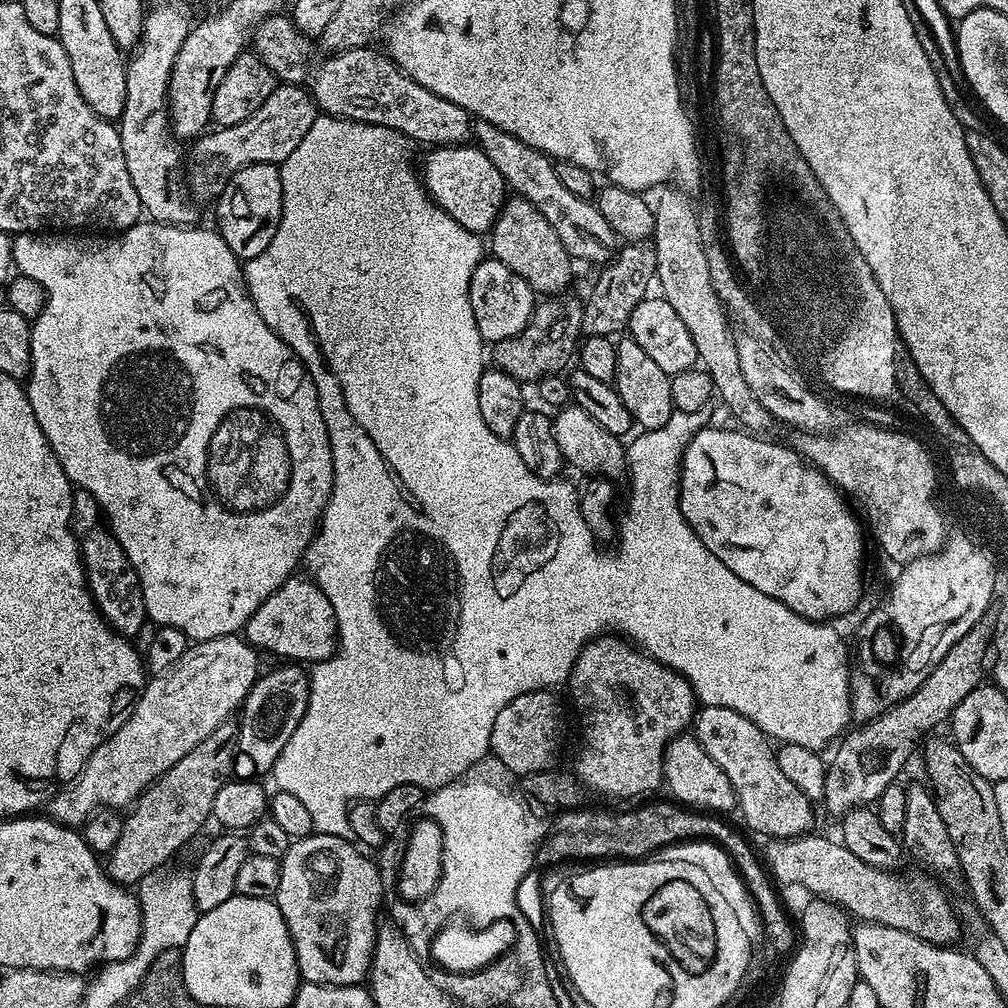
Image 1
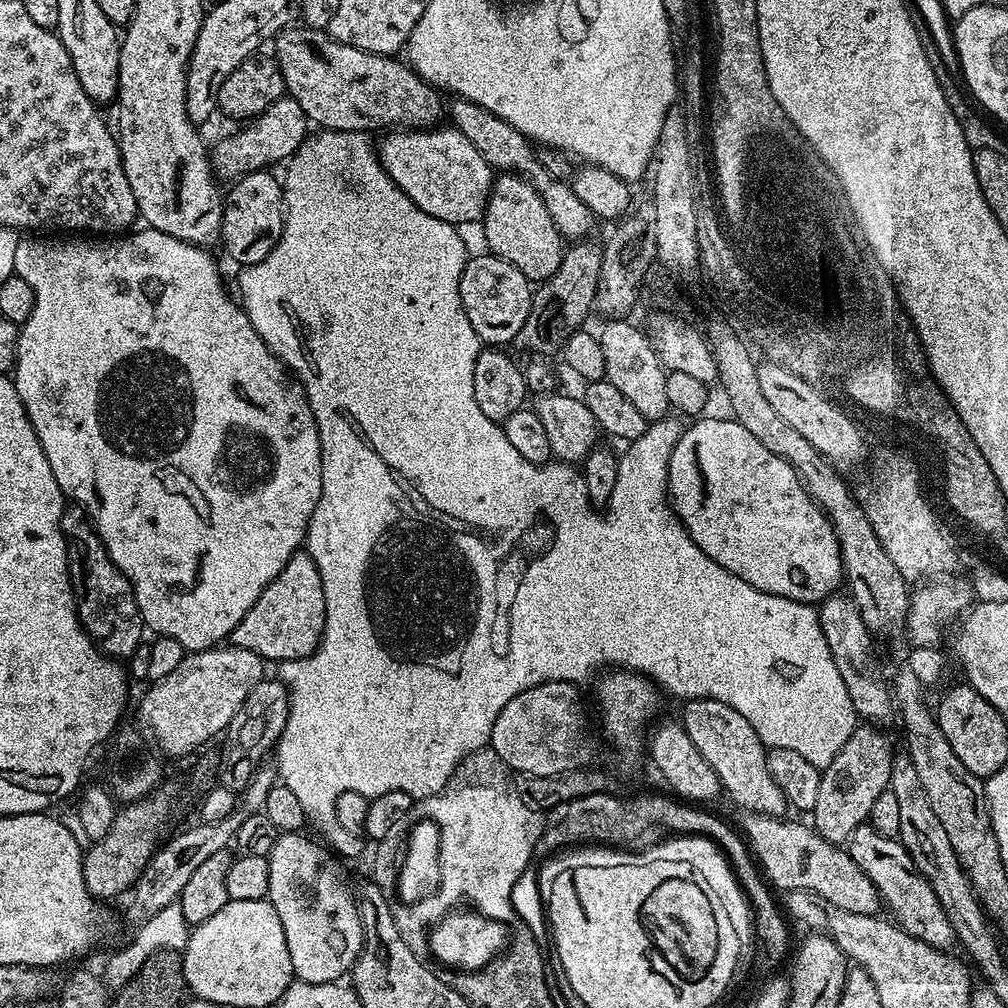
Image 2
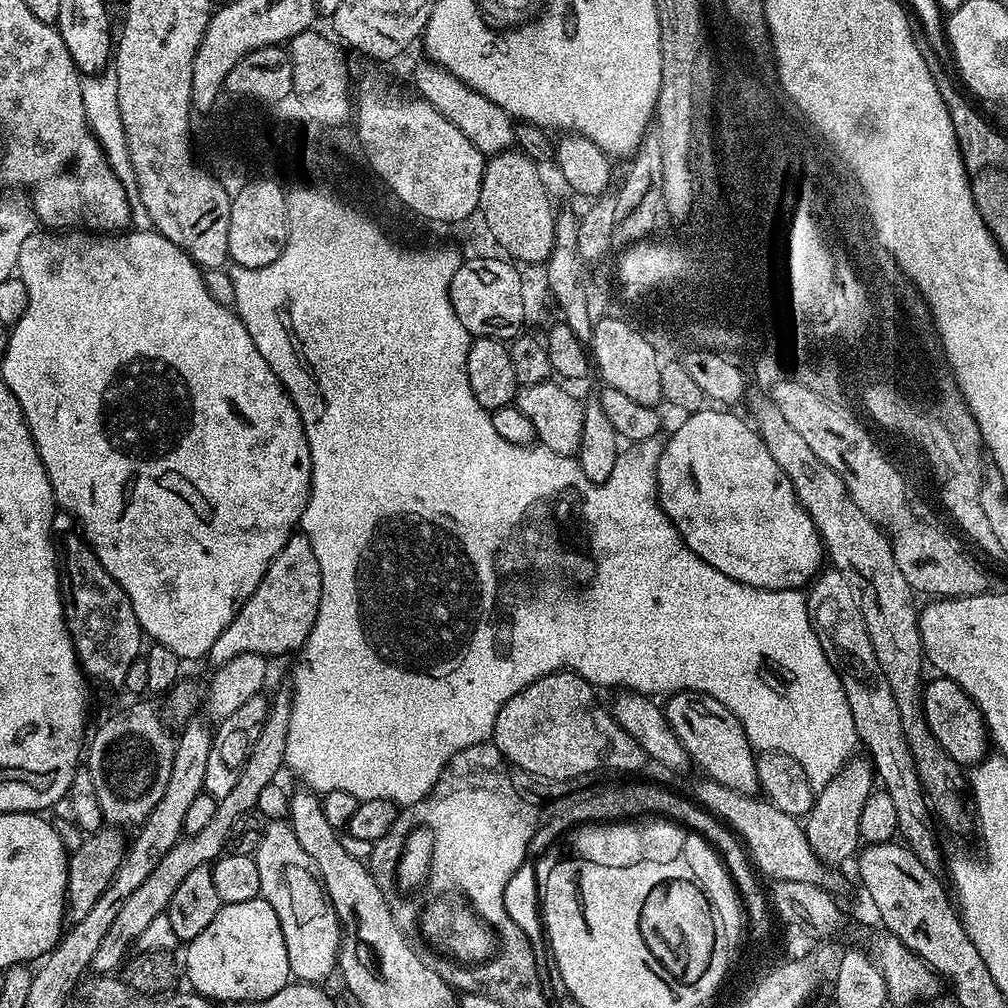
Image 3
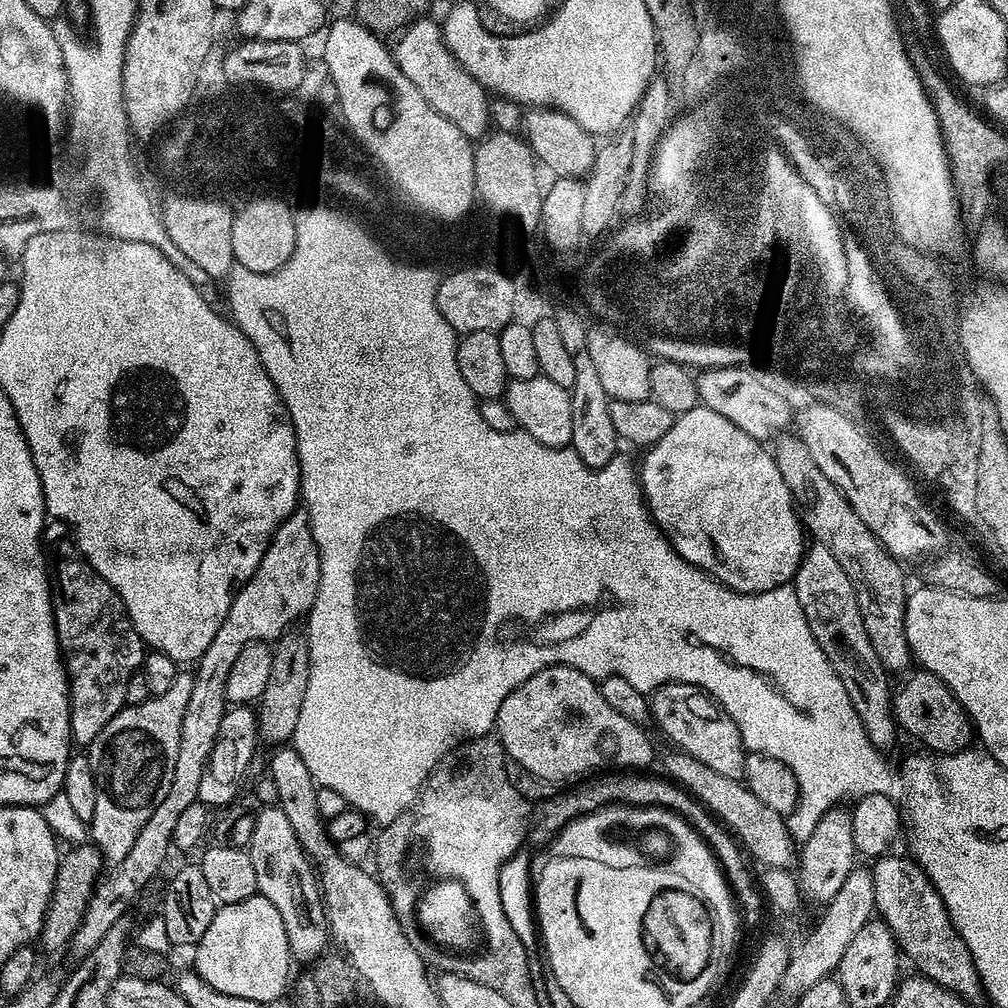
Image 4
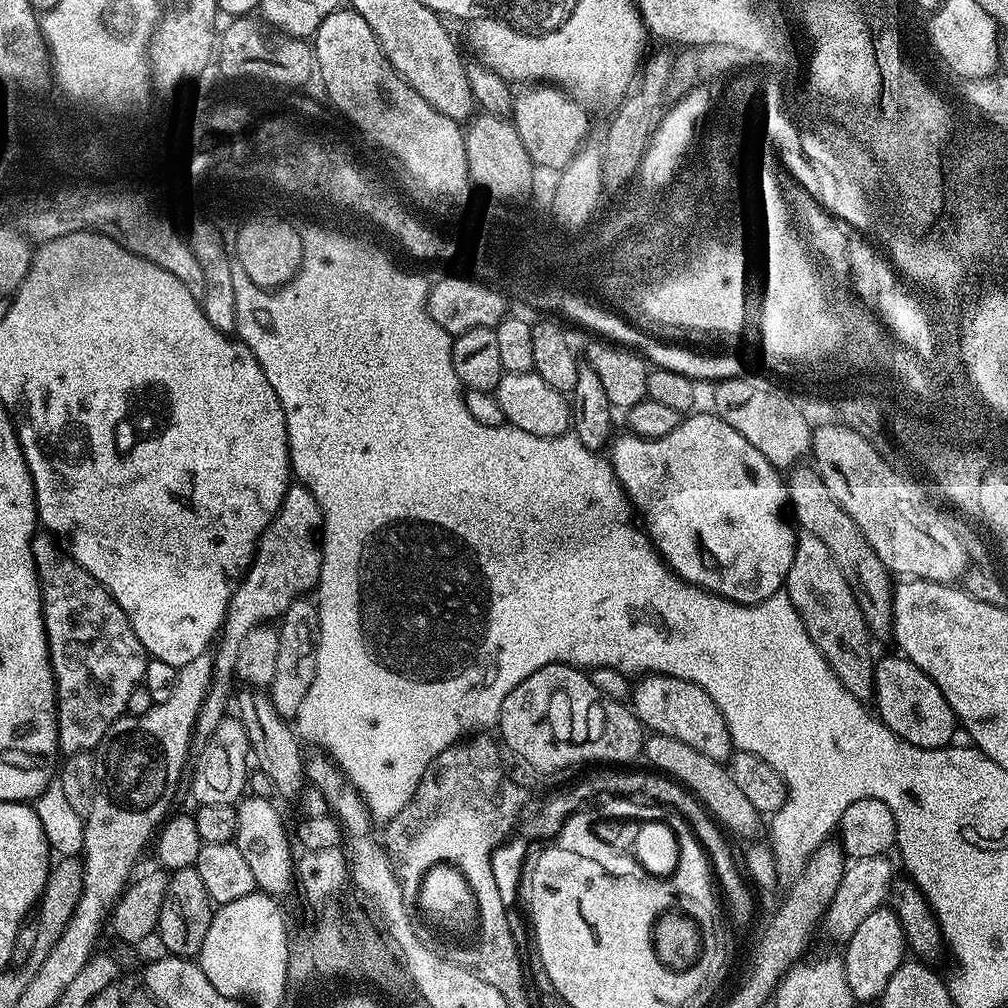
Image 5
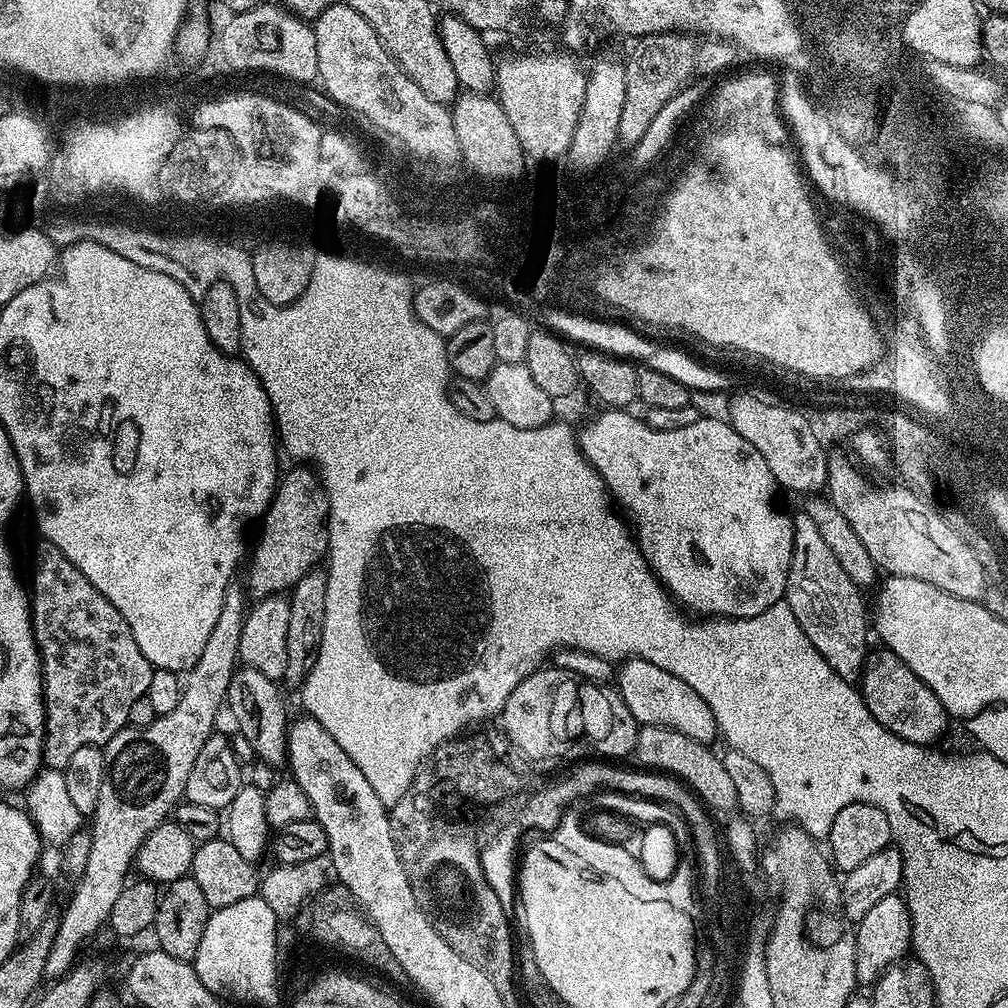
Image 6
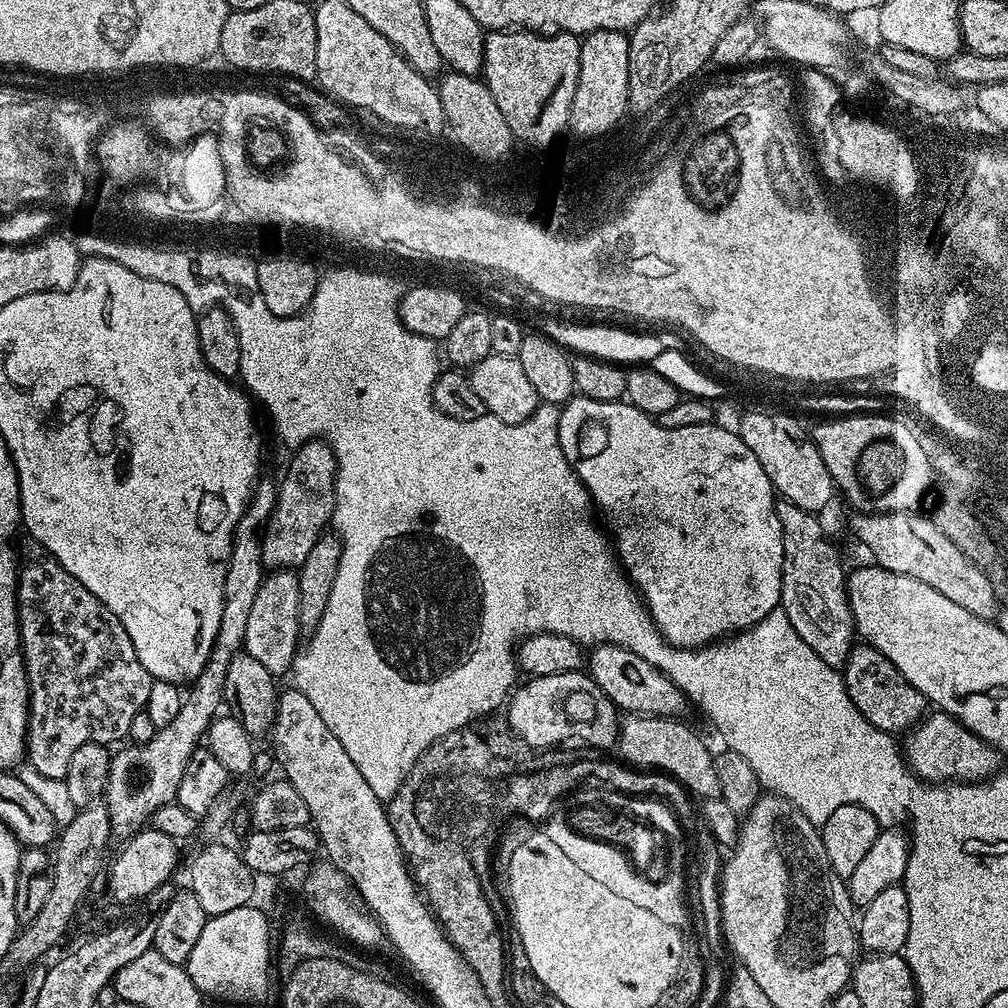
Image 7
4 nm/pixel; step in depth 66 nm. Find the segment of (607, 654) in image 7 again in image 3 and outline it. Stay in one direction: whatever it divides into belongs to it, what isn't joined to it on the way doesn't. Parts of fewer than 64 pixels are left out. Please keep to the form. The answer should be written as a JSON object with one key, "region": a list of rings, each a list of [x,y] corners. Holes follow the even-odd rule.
{"region":[[[673,692],[666,703],[662,709],[669,726],[681,740],[689,759],[704,771],[701,773],[707,779],[717,780],[722,786],[730,786],[730,790],[738,790],[744,796],[755,796],[760,792],[756,752],[742,722],[738,722],[733,712],[726,710],[718,698],[710,698],[705,692]]]}

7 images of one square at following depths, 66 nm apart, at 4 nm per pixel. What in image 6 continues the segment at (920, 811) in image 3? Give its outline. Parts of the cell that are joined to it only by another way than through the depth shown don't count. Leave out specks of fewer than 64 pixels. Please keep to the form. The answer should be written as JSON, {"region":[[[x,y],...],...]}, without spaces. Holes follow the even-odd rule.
{"region":[[[798,512],[792,518],[792,550],[784,600],[794,610],[798,626],[814,642],[814,650],[830,662],[830,670],[849,682],[859,681],[868,658],[870,612],[864,609],[861,589],[844,572],[813,520]]]}

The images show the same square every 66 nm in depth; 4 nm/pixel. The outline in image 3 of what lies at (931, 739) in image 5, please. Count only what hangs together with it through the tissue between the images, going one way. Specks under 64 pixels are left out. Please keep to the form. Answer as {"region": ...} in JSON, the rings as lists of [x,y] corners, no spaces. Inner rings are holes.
{"region":[[[935,678],[923,685],[922,699],[924,701],[924,717],[942,750],[954,758],[961,766],[975,766],[985,759],[990,752],[990,737],[984,726],[984,715],[978,706],[953,680]]]}

